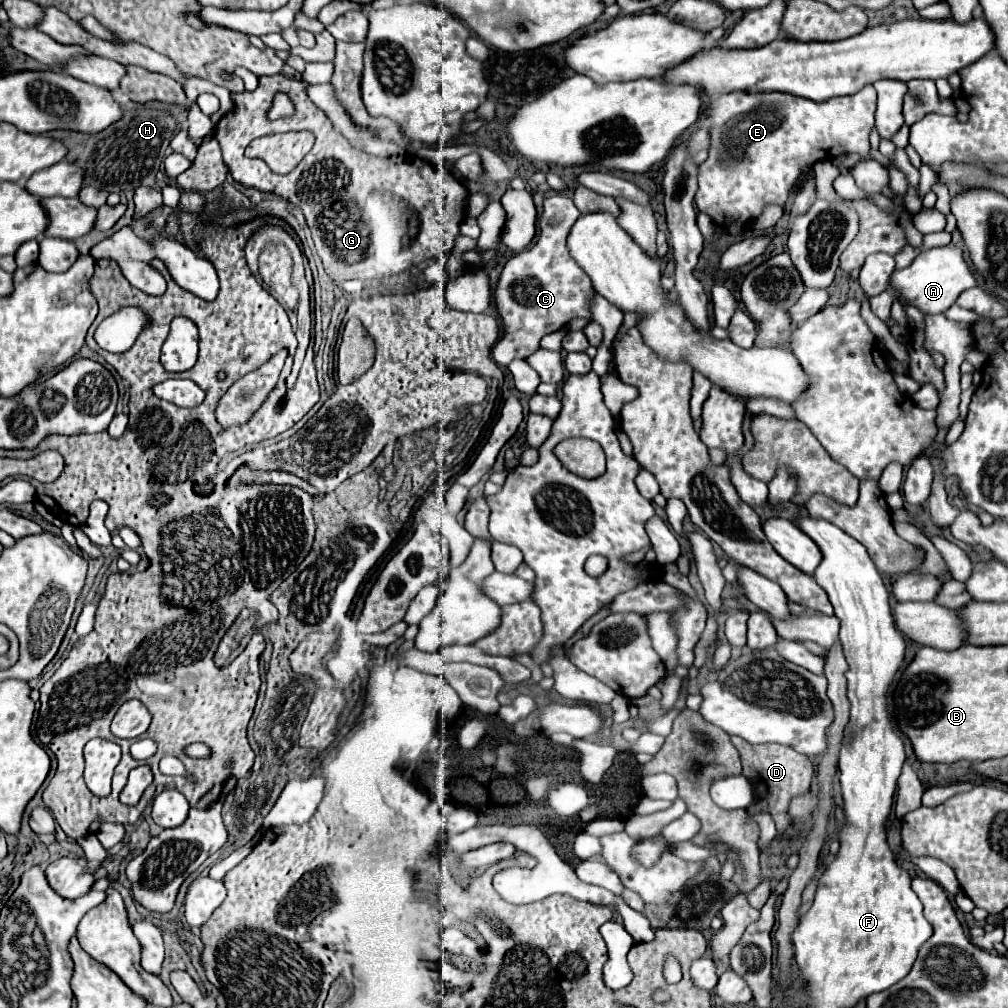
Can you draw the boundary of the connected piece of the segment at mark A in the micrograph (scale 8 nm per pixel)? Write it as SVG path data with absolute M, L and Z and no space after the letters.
M944 245L920 251L920 255L912 261L910 267L902 271L894 271L890 279L890 289L900 293L900 299L916 305L922 313L944 313L950 305L956 303L958 295L966 289L976 287L976 277L972 275L968 263L964 261L964 253L960 247Z

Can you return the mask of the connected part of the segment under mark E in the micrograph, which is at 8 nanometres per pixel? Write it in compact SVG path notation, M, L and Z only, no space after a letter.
M872 85L862 87L858 93L848 97L832 97L828 101L810 101L804 97L796 97L790 93L746 93L732 91L720 95L710 103L708 117L712 119L712 145L708 159L700 165L698 183L700 189L696 193L696 205L702 213L710 215L712 221L726 229L730 221L754 221L760 217L762 209L768 203L786 205L790 189L798 181L804 163L812 165L820 159L832 159L842 153L858 153L866 157L870 151L868 135L874 127L874 111L876 111L876 91Z

